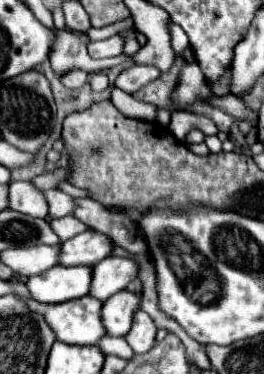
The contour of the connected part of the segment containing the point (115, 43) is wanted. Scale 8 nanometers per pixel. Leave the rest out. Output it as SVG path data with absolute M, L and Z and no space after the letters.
M116 34L108 40L102 40L102 42L90 42L88 44L88 54L92 58L110 58L110 56L118 56L122 54L122 38Z

